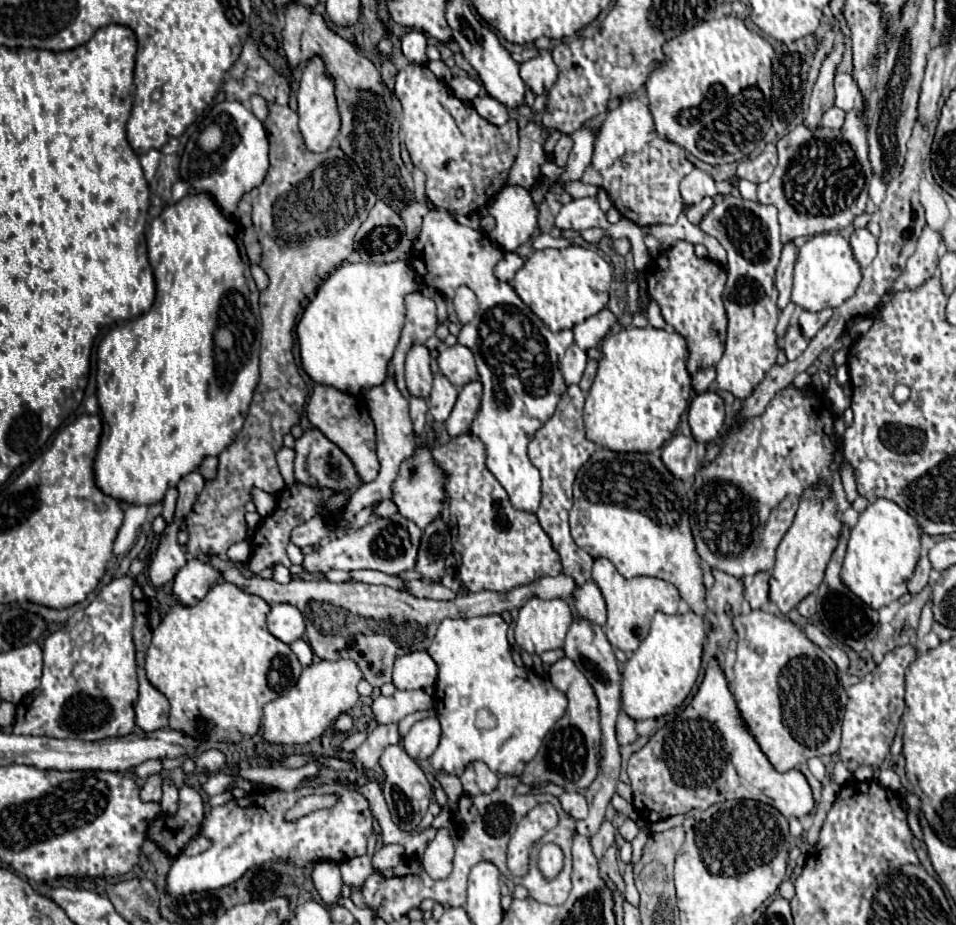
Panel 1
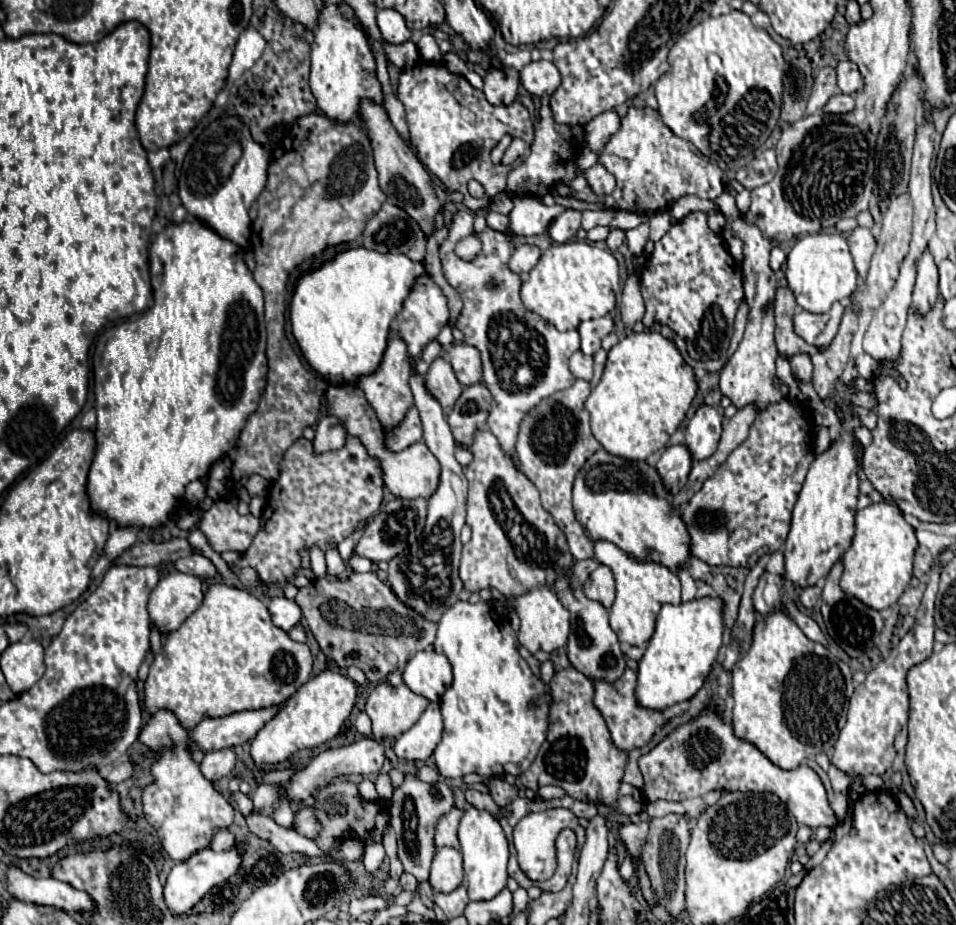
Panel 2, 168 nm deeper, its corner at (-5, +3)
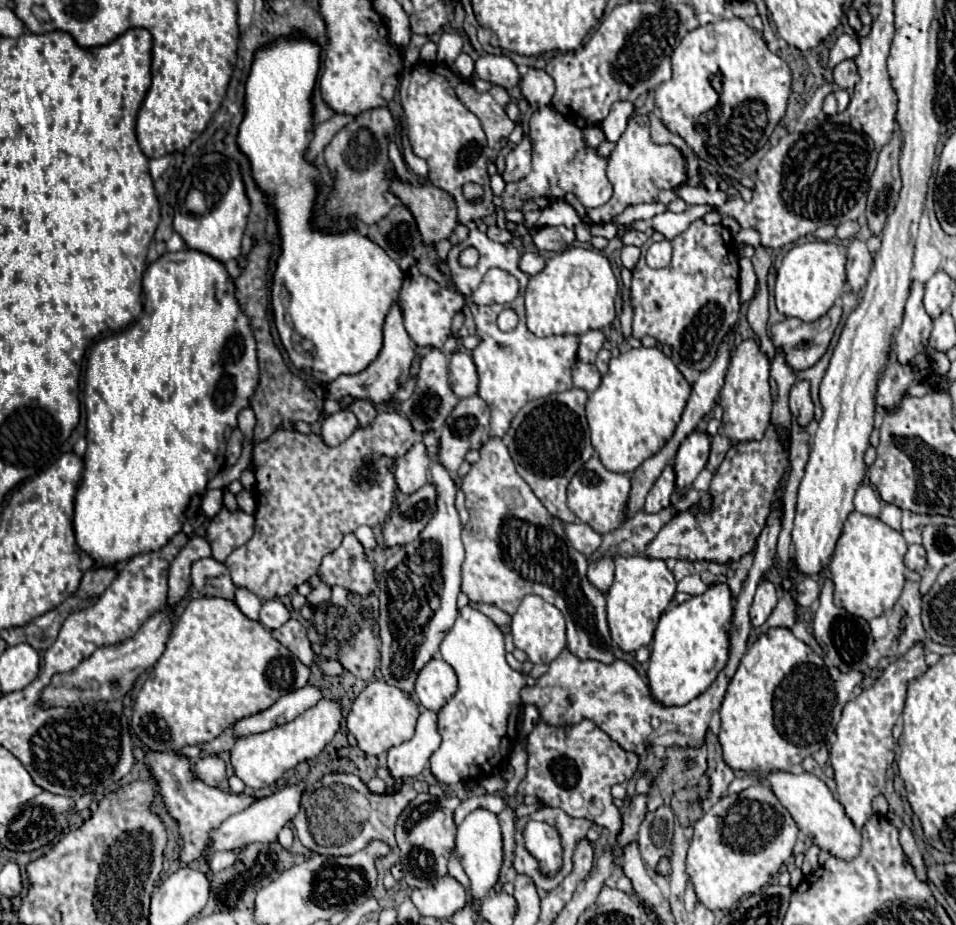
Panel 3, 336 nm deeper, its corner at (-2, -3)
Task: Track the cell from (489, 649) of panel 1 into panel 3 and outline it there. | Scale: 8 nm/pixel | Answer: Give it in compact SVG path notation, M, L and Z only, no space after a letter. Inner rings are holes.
M465 606L459 610L455 624L445 632L439 650L443 660L455 670L459 688L439 710L443 742L431 756L431 774L441 784L453 786L501 772L511 754L513 738L519 736L521 690L527 686L525 676L505 660L503 632L485 614Z

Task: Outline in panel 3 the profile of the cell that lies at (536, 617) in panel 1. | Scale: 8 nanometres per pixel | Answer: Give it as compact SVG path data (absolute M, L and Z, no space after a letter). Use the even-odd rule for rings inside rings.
M531 594L531 596L523 598L521 606L513 614L511 634L513 634L515 646L519 650L523 650L533 664L549 664L565 648L565 620L563 620L563 614L553 604L545 602L541 596Z

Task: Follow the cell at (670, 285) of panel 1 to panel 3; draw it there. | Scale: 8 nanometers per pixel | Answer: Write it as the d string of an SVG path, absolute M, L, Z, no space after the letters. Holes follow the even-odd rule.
M697 220L683 234L671 240L671 264L667 268L653 270L645 262L645 252L659 240L663 240L663 236L655 232L641 246L643 256L633 268L633 336L653 336L661 344L671 346L673 362L685 362L695 370L707 370L717 356L719 344L723 344L739 320L737 244L725 226L707 226L703 220Z

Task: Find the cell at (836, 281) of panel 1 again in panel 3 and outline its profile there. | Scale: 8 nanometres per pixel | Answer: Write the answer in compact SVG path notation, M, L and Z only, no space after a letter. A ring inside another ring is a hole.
M803 242L793 246L777 270L775 302L777 310L787 318L799 318L803 322L815 322L827 314L831 304L843 296L845 286L845 252L835 242Z

